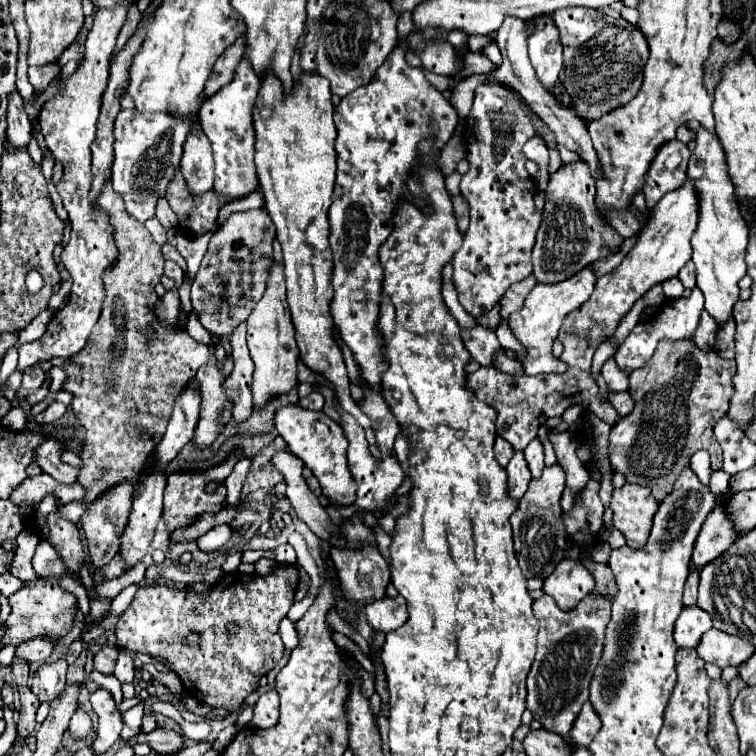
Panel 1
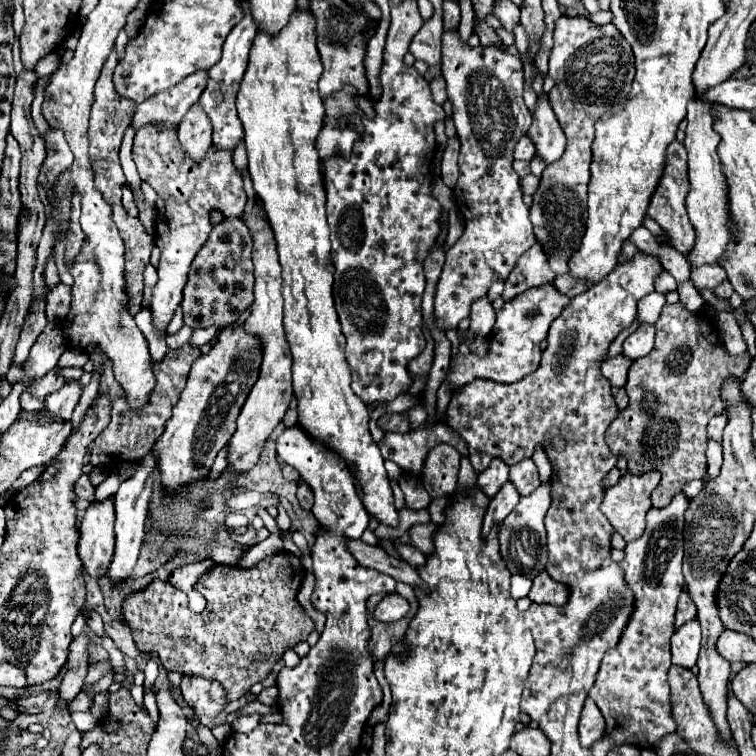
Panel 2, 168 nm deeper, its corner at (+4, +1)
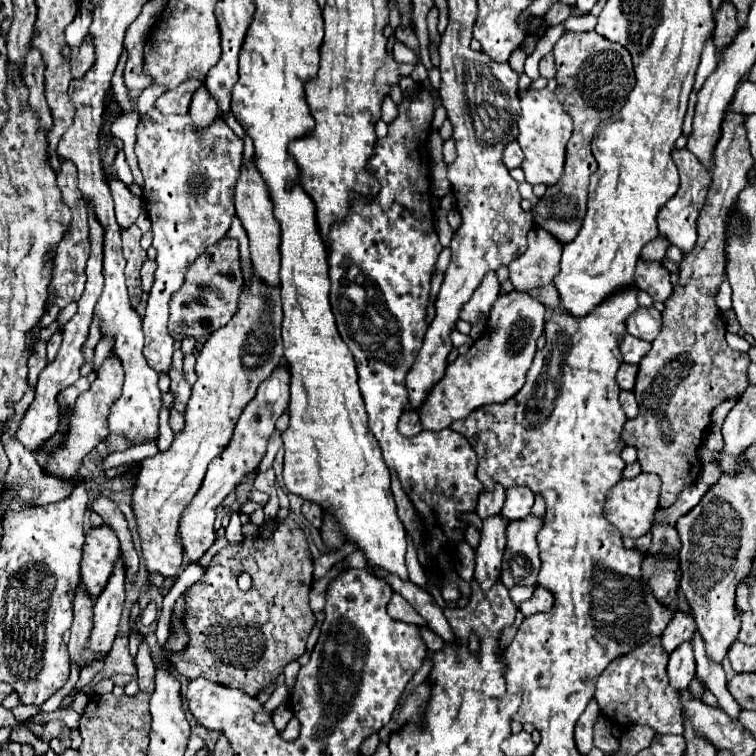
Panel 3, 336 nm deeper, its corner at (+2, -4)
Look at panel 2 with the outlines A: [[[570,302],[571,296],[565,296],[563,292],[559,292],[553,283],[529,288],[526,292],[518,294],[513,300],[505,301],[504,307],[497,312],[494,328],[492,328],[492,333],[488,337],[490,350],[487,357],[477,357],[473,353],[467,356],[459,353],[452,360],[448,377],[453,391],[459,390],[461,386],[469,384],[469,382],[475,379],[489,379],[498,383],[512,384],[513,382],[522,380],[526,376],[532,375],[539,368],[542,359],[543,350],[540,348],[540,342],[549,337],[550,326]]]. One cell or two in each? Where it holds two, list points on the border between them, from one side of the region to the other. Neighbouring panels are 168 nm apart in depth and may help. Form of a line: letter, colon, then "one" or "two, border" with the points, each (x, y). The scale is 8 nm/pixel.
A: one

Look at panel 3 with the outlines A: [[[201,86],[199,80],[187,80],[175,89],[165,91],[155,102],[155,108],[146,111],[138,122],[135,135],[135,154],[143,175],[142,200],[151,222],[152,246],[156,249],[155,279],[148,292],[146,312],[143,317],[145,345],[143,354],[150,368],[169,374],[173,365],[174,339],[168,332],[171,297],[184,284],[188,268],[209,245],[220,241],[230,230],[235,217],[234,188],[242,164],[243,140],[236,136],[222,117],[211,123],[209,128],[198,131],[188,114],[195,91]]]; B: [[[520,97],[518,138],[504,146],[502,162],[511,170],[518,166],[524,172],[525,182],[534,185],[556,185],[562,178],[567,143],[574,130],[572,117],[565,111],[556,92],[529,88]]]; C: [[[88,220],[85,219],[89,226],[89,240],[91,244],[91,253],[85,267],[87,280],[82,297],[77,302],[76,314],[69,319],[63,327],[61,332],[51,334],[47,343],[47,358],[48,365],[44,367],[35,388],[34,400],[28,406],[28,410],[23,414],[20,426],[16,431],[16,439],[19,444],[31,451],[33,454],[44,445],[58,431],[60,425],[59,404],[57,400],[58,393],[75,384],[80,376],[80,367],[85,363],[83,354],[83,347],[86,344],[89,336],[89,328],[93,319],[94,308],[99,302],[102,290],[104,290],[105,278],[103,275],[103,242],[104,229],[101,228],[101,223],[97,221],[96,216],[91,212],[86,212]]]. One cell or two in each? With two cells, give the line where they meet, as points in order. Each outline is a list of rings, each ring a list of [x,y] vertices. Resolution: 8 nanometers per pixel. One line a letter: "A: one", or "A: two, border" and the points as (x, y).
A: two, border (154, 108), (157, 108), (164, 114), (186, 114)
B: two, border (515, 139), (523, 153), (519, 166)
C: two, border (61, 332), (61, 342), (55, 357), (49, 361)

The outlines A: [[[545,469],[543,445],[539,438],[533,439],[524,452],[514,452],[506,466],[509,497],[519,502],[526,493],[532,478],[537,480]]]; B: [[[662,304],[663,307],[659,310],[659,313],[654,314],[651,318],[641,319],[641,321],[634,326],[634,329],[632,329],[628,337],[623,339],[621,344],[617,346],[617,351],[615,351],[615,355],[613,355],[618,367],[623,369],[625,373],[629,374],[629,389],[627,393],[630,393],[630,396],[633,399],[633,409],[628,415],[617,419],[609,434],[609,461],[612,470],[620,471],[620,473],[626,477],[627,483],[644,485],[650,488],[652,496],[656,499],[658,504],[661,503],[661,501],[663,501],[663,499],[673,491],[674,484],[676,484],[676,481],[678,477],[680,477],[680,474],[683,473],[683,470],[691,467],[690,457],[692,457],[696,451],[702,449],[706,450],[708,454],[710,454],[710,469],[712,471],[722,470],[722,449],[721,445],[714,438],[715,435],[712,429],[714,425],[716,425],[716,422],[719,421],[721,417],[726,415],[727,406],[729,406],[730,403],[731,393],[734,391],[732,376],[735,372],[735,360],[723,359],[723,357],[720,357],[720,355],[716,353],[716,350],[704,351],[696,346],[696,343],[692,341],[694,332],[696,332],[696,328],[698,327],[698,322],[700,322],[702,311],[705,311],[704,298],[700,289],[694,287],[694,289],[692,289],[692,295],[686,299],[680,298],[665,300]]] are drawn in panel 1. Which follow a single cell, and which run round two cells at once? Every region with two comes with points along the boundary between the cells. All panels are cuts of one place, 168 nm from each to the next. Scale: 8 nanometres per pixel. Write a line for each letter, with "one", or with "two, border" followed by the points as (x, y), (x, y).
A: two, border (523, 452), (526, 467), (533, 477)
B: two, border (691, 339), (663, 337), (656, 344), (653, 354), (641, 366), (635, 368), (629, 374)

